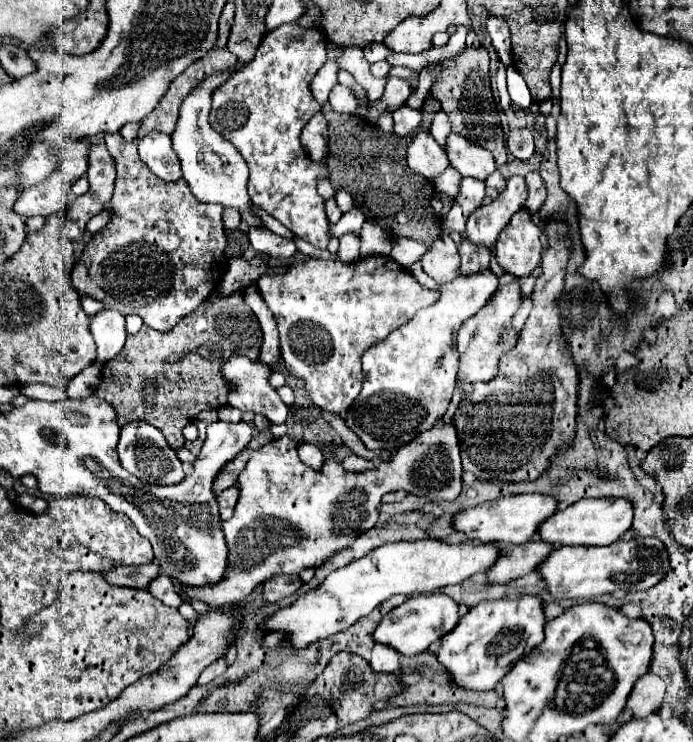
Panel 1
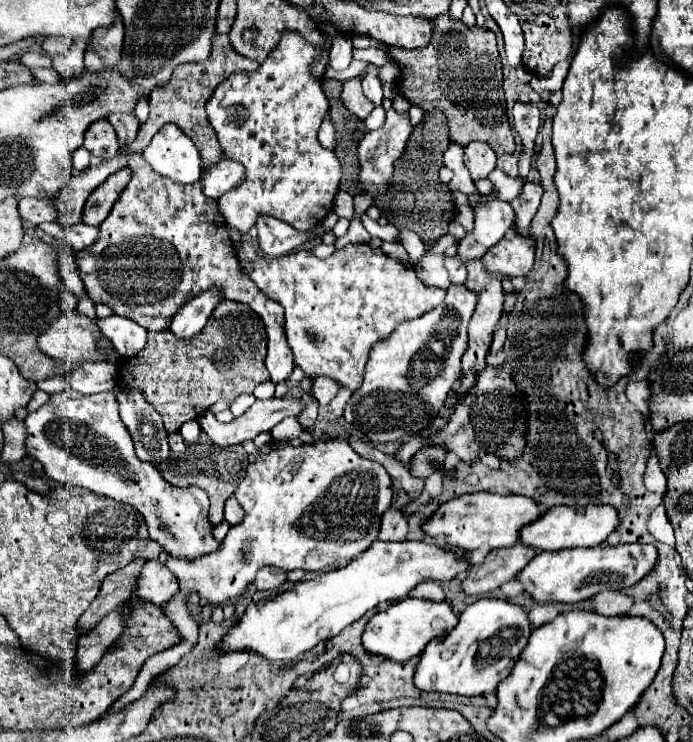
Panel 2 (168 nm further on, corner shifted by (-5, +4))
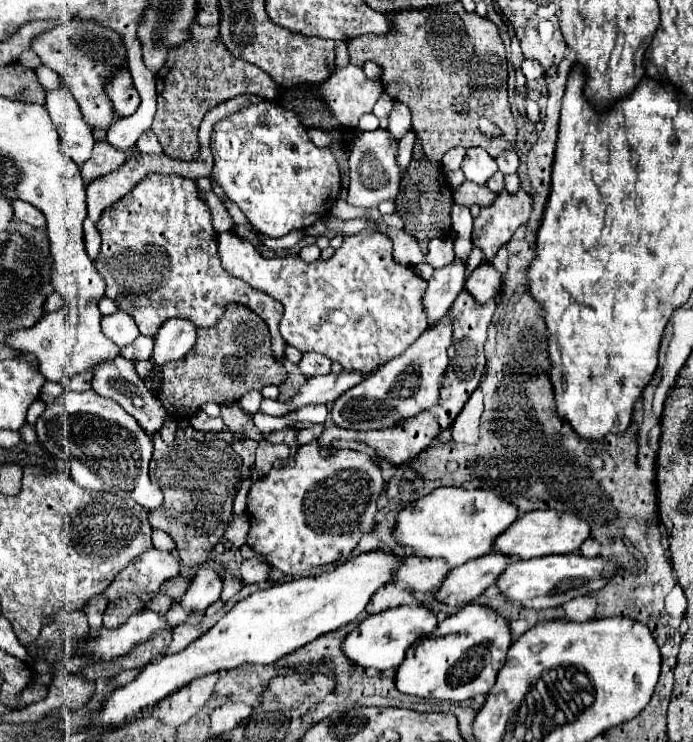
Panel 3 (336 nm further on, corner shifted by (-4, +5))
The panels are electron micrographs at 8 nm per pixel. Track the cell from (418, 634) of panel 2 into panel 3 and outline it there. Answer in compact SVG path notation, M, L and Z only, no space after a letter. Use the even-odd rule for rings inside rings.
M407 604L389 608L379 614L367 616L343 642L343 652L359 666L363 668L377 668L377 670L389 670L399 668L405 660L405 652L411 644L427 638L435 628L439 620L433 610L429 610L423 604Z

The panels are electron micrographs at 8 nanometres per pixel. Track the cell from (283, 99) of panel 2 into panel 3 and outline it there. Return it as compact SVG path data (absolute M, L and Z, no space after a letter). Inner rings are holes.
M249 104L219 120L211 134L211 152L215 158L211 178L221 184L227 198L241 208L251 226L271 238L281 238L291 230L305 230L325 220L341 190L339 166L329 148L317 148L301 124L299 114L279 104Z

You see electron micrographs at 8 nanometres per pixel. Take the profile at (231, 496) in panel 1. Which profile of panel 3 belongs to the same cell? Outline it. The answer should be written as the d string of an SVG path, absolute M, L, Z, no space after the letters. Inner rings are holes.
M245 512L241 514L233 514L233 518L229 520L227 524L227 530L225 530L225 538L235 546L243 546L243 540L247 536L247 528L249 528L249 518Z

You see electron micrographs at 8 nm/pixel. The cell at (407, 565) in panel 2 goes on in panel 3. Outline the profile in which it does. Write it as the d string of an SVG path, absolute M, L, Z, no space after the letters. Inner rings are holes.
M375 550L359 554L343 566L337 566L321 576L297 578L257 590L249 598L237 602L209 632L193 640L187 648L147 664L133 682L117 688L103 702L101 712L95 716L95 724L121 726L139 710L157 704L167 694L173 694L195 678L217 670L231 670L241 664L275 664L283 656L293 654L315 638L347 626L363 612L371 596L381 586L387 586L395 580L403 560L405 556Z

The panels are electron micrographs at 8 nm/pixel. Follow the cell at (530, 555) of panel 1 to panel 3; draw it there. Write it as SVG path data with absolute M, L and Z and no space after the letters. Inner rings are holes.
M489 552L479 560L469 560L467 564L453 568L447 574L441 590L437 592L437 600L453 608L469 604L497 582L499 574L503 574L509 562L511 556L505 556L501 552Z

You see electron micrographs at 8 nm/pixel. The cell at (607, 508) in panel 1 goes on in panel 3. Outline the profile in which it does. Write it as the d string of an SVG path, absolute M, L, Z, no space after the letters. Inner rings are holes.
M533 510L519 516L519 520L515 520L515 524L511 524L511 528L507 528L507 532L499 536L499 540L495 540L493 550L509 556L519 556L521 560L547 556L547 554L571 554L577 552L579 546L589 536L591 536L591 526L579 516L563 514L557 510Z

